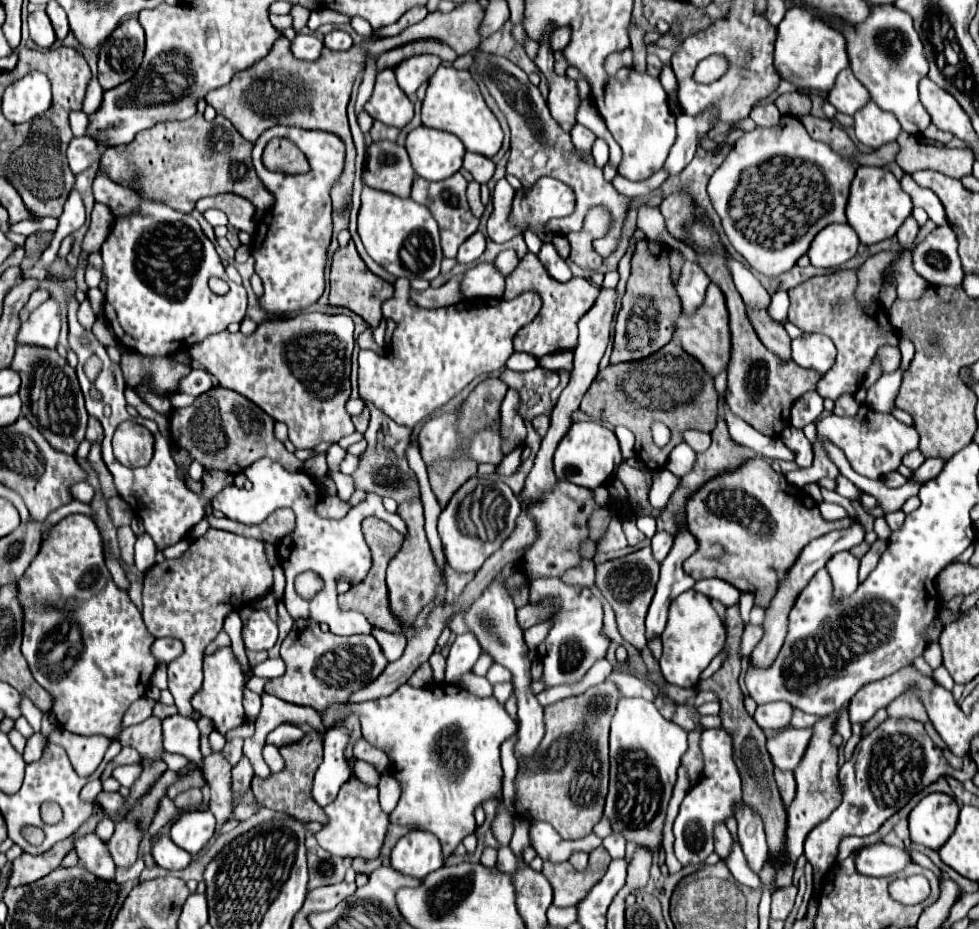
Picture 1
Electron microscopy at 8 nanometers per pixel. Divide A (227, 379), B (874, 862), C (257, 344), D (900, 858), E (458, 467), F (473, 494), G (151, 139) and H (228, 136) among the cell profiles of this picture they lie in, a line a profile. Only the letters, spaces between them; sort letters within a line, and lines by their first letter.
A C
B D
E
F
G H

